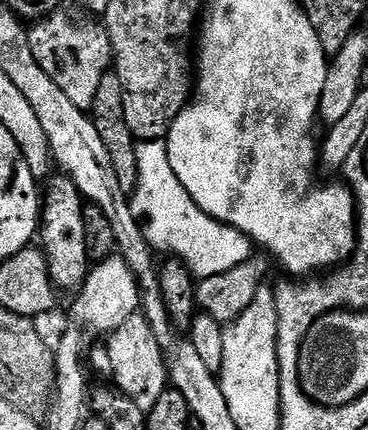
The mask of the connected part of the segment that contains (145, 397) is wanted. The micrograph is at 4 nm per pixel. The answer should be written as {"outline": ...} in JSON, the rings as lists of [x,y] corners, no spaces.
{"outline":[[[142,314],[133,315],[111,333],[105,347],[111,360],[112,383],[141,411],[149,413],[169,384],[164,354],[151,332],[149,321]]]}

